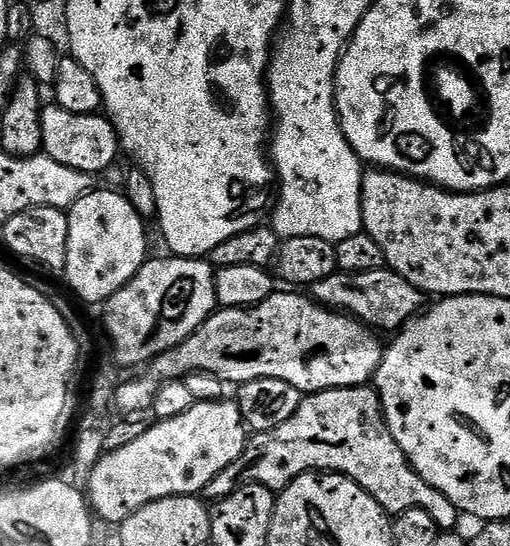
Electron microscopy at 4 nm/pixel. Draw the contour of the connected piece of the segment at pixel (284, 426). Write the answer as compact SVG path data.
M371 386L334 388L304 395L299 401L293 418L289 418L289 422L281 422L281 426L268 432L254 433L248 439L241 458L237 458L233 466L225 466L225 470L221 470L221 474L217 474L217 478L213 478L209 486L205 486L201 496L204 501L218 502L236 492L245 483L260 484L272 490L282 490L289 487L298 476L304 476L307 472L349 477L353 482L357 482L357 486L361 486L361 490L369 493L388 514L398 514L416 508L425 510L425 514L429 514L429 518L433 518L433 522L437 522L441 530L455 530L460 527L458 525L461 519L459 509L453 506L453 502L449 502L449 498L445 498L445 494L441 494L436 488L426 484L411 469L411 464L405 458L401 446L397 446L387 421L383 419L379 393Z

